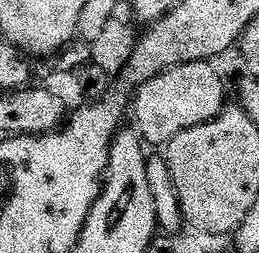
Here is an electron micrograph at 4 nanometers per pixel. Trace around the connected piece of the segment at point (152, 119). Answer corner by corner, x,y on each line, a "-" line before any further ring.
210,62
183,63
179,67
170,67
168,71
138,88
133,99
134,126
144,144
166,145
173,137
177,137
177,133
212,123
223,114
223,83
211,67
214,66

